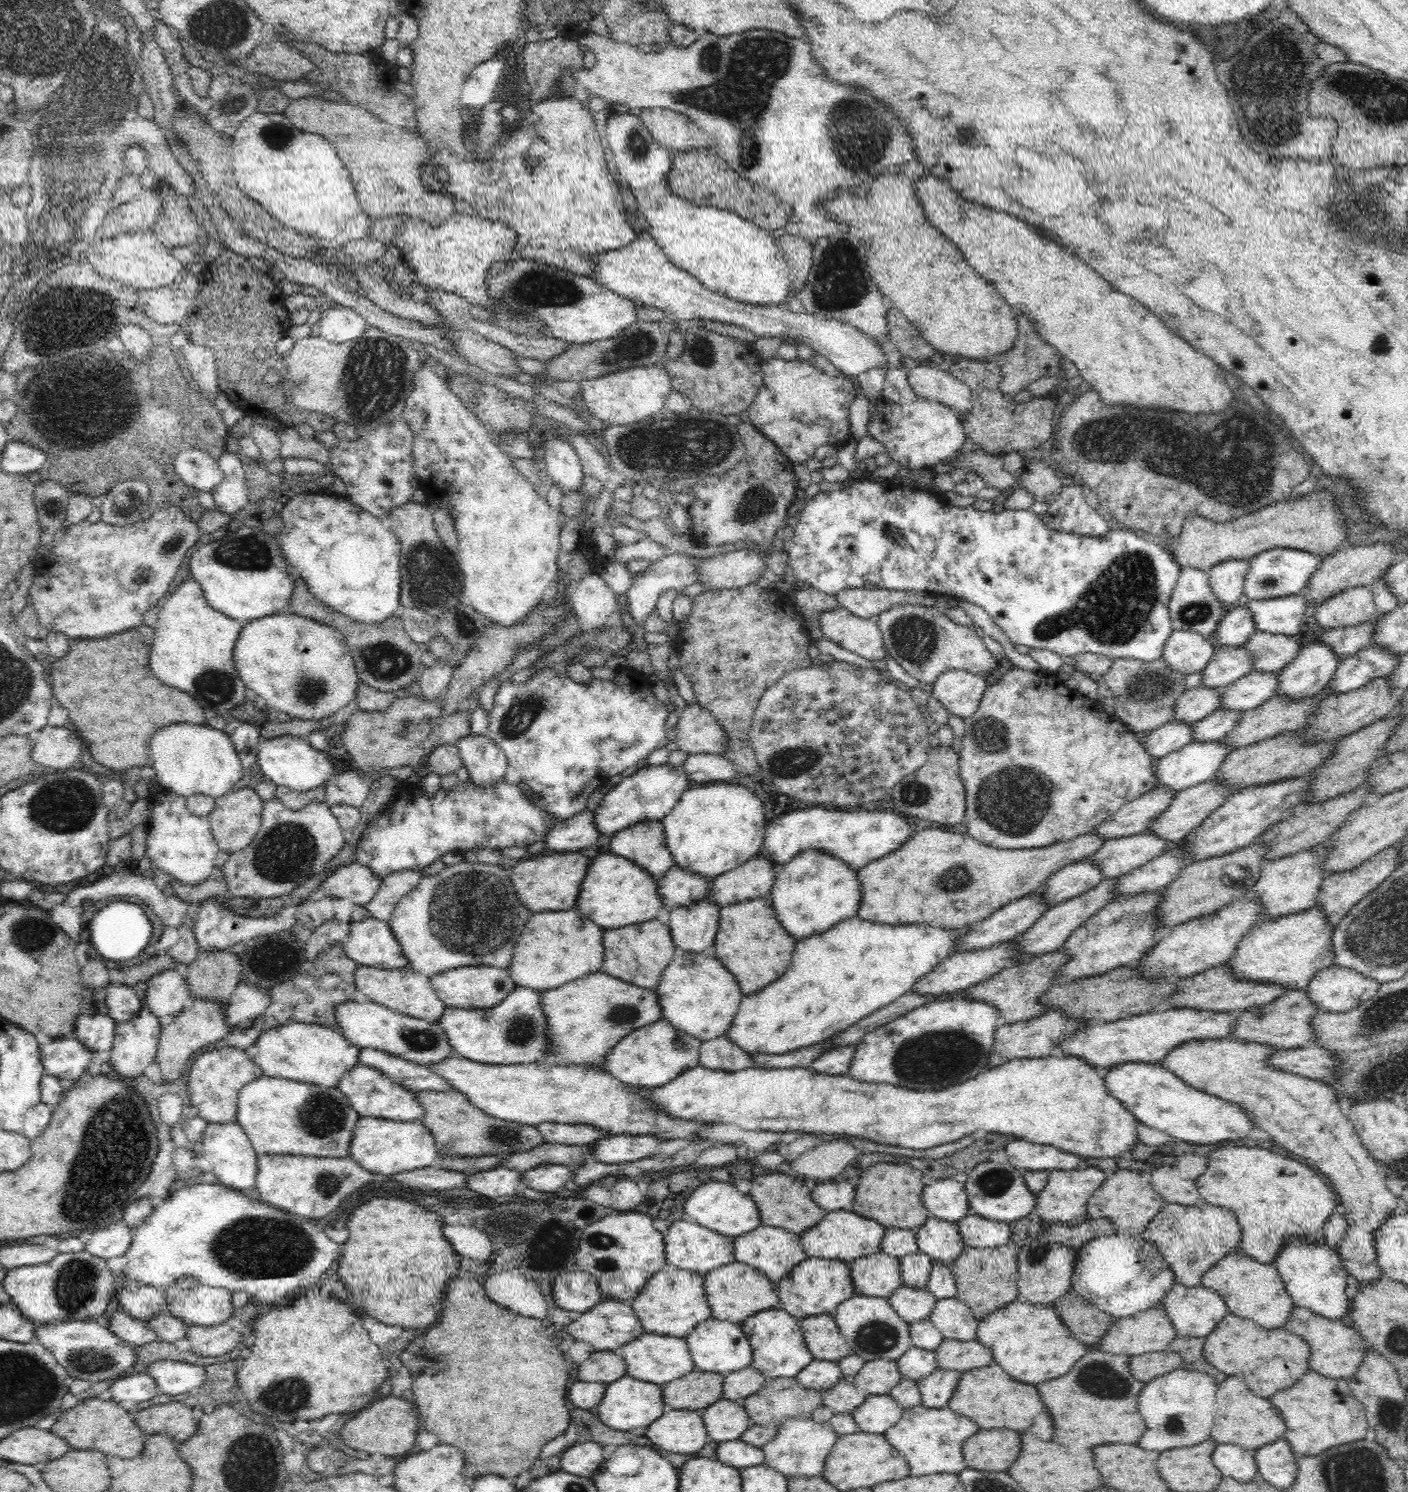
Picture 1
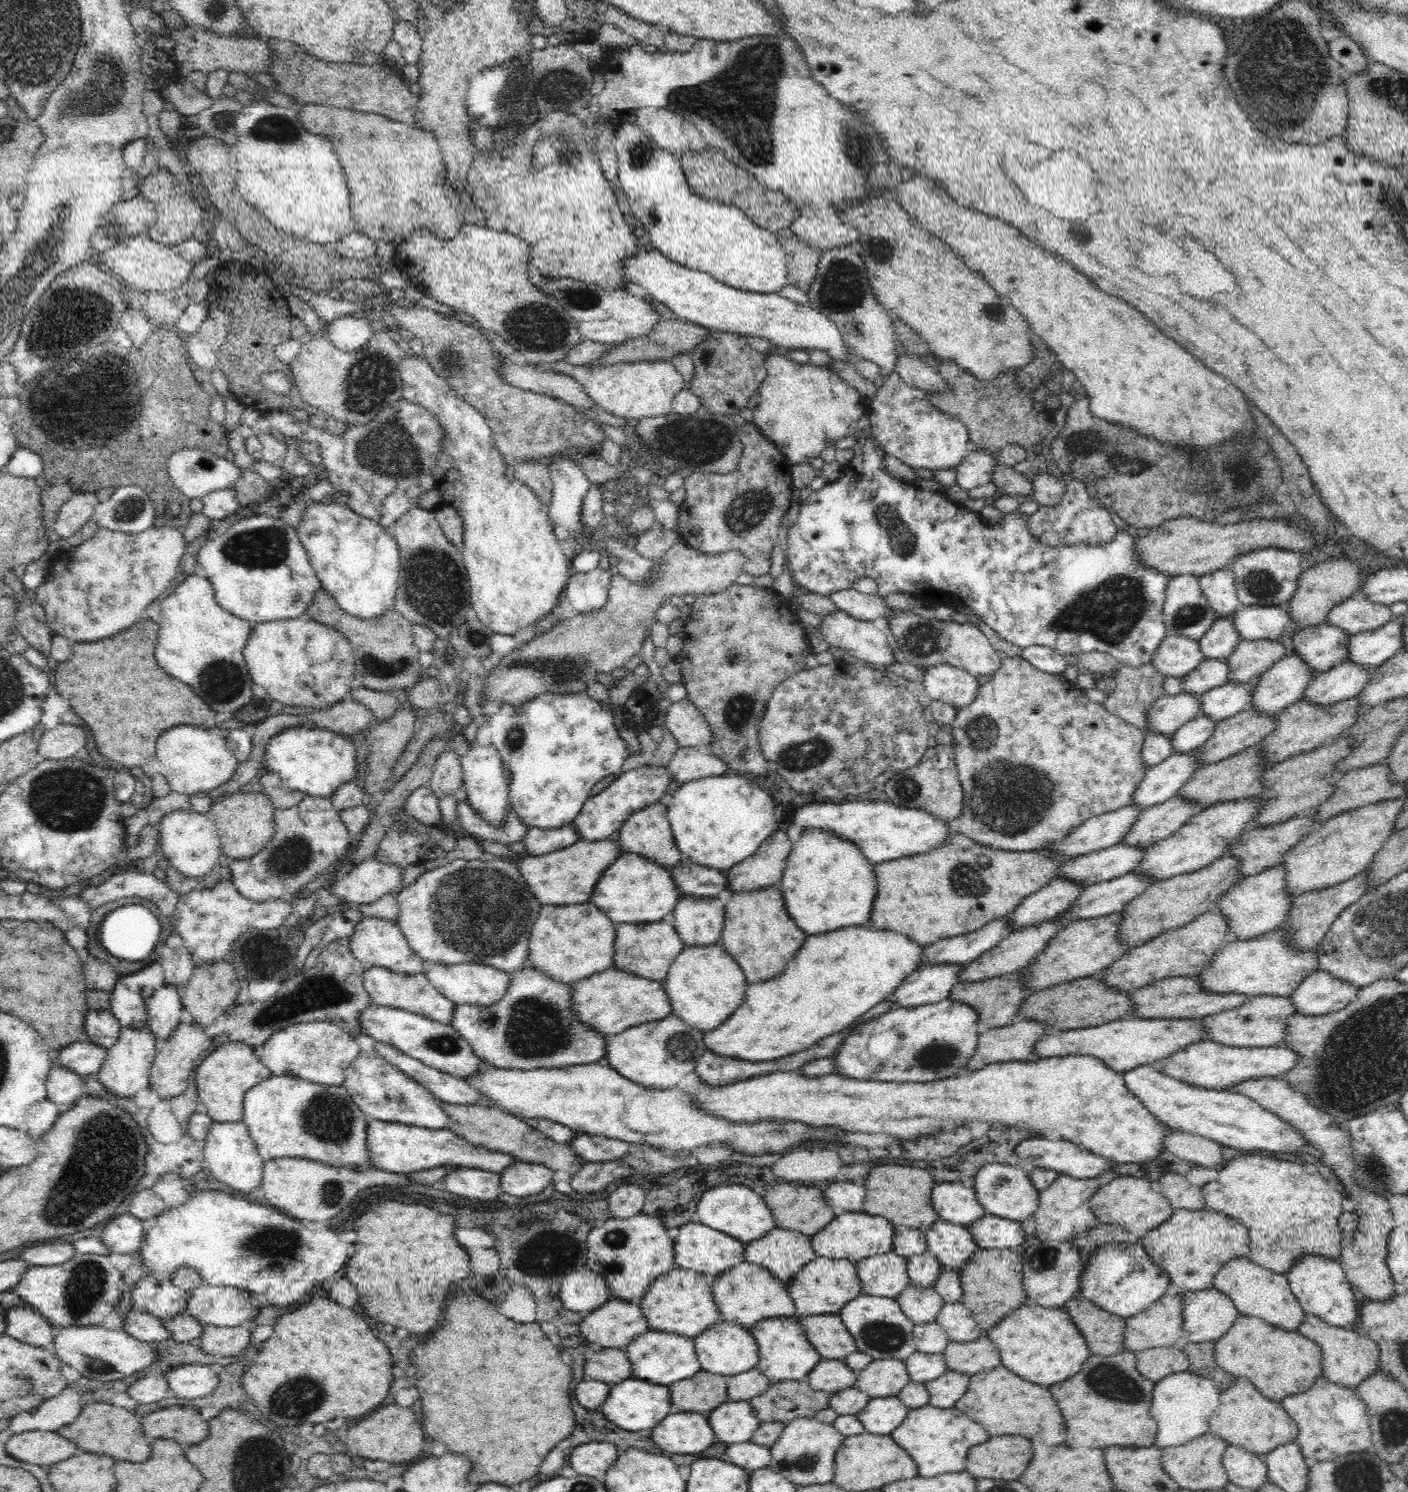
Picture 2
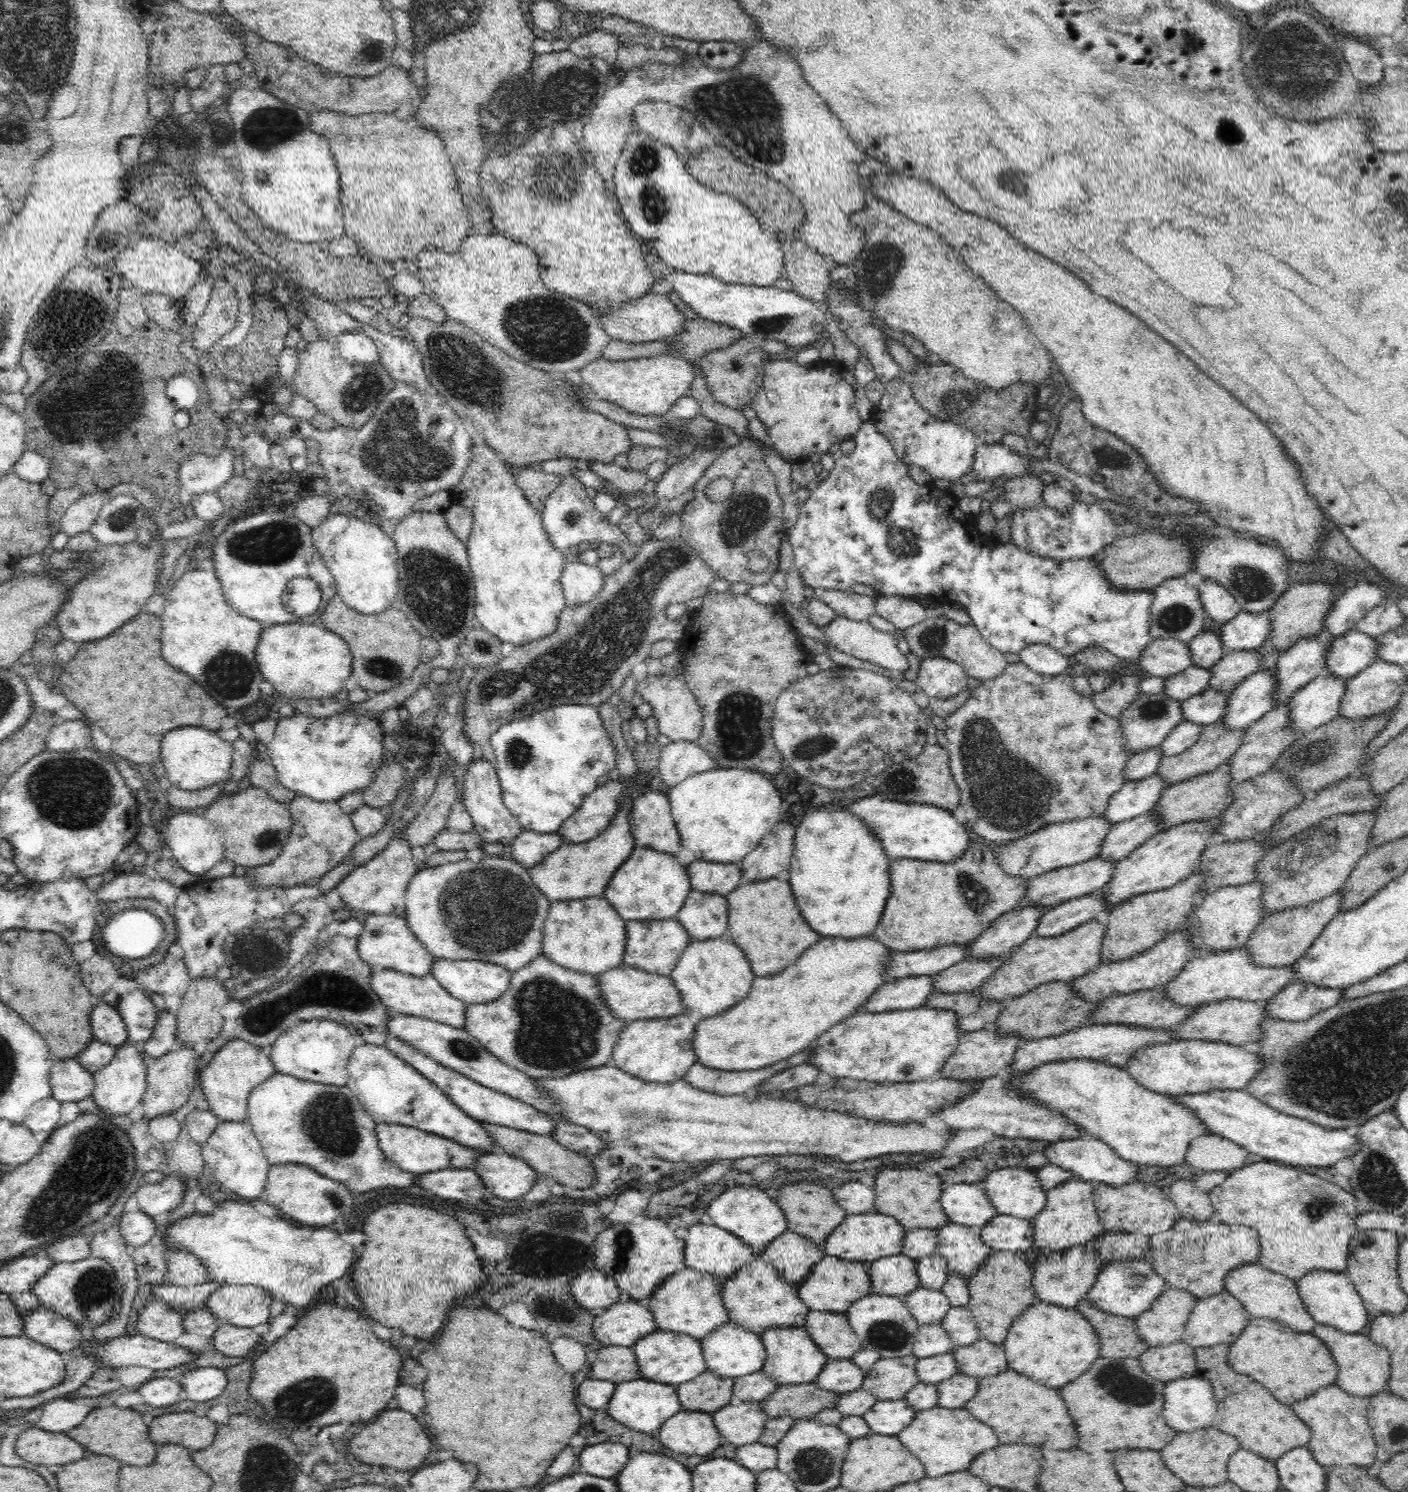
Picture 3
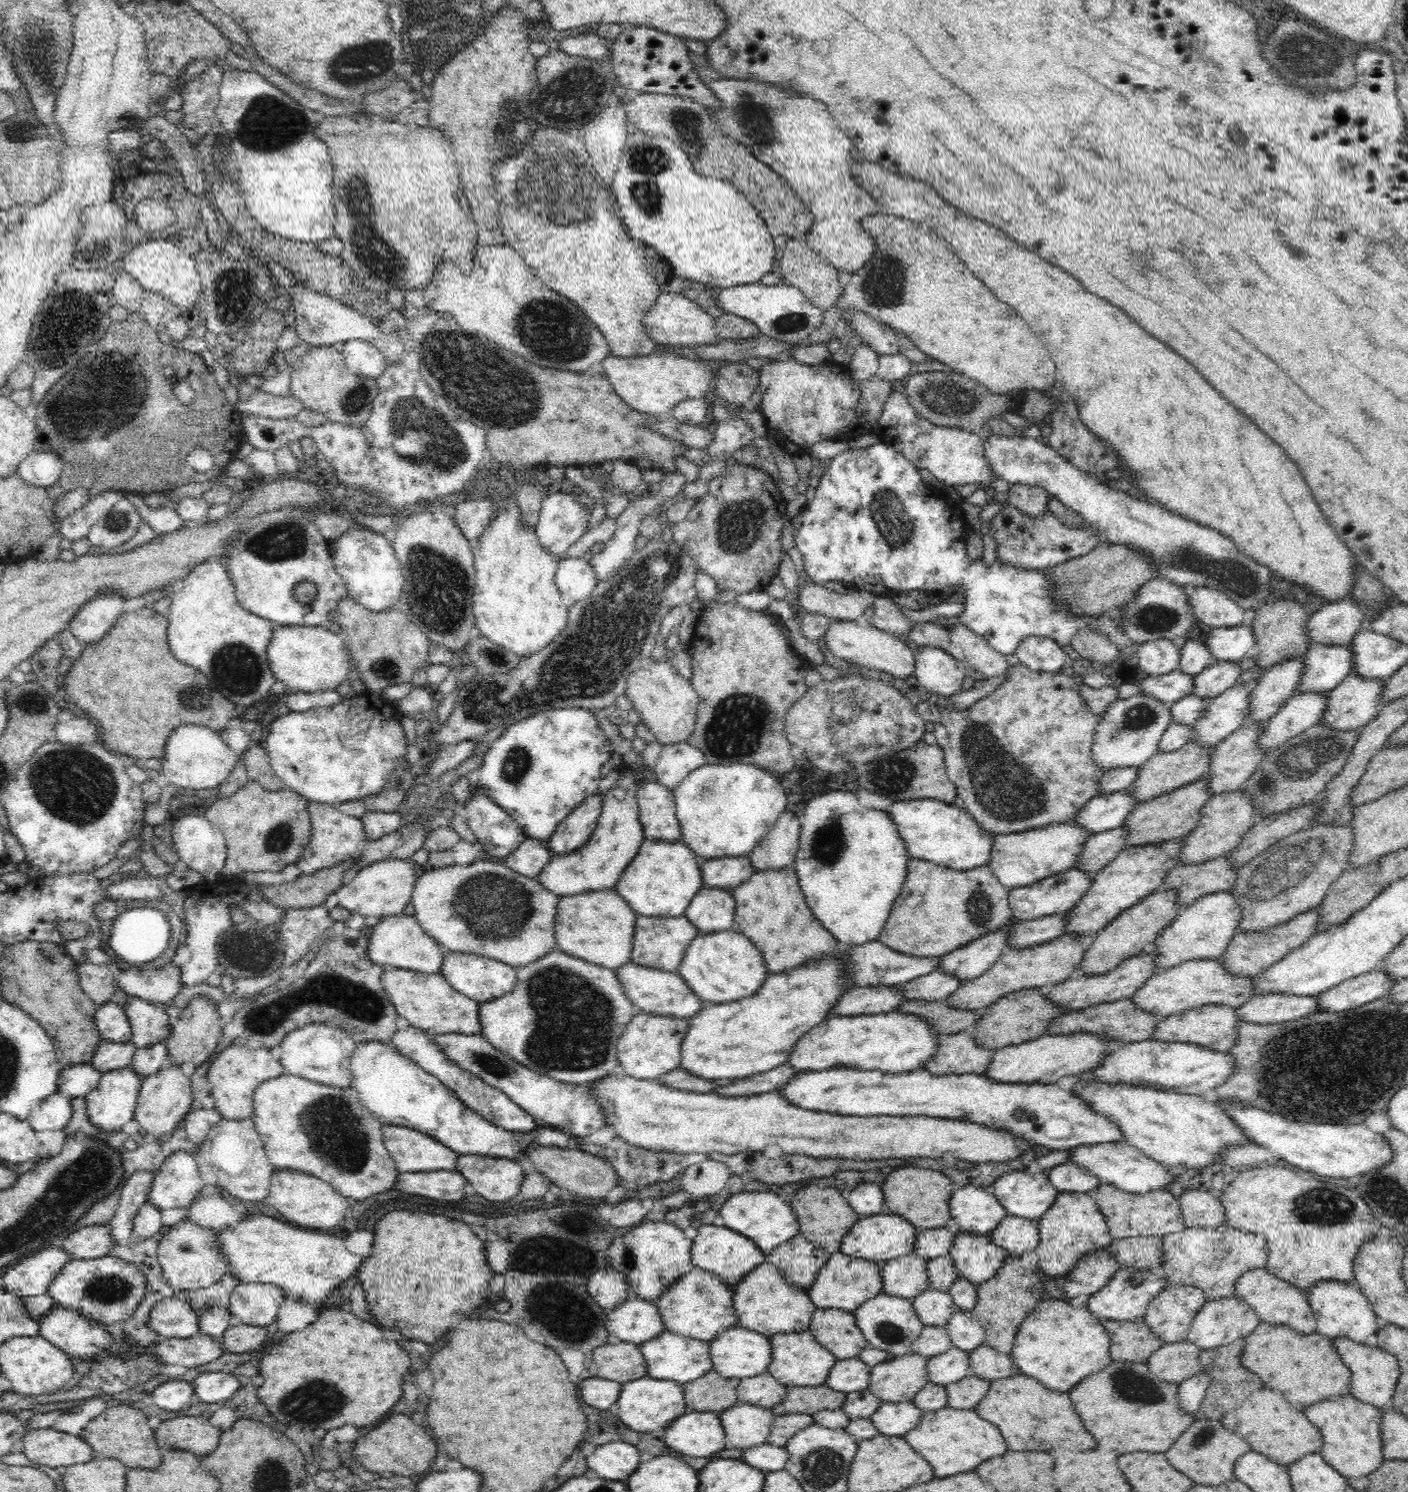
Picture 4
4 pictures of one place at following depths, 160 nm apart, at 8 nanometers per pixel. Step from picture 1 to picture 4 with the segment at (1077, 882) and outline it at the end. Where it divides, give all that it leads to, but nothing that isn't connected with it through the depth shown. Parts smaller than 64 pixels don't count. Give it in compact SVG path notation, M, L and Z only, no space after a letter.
M1012 919L999 929L983 934L967 945L940 957L938 969L958 977L962 982L982 976L1006 951L1010 926L1016 921L1018 920Z

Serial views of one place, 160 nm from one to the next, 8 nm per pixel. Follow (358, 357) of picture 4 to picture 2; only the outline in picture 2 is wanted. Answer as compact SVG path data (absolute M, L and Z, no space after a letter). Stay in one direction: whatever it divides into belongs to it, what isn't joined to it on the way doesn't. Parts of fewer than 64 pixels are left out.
M347 314L331 321L325 327L324 334L336 348L350 352L363 347L373 335L373 331L364 314Z

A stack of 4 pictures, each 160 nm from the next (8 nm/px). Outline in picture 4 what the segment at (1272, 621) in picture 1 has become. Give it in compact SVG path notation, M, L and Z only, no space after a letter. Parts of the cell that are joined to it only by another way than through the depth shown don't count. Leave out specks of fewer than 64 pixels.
M1244 623L1233 626L1223 627L1216 629L1207 629L1205 644L1208 651L1211 652L1212 657L1217 660L1228 660L1229 662L1238 663L1246 658L1248 650L1250 650L1256 644L1255 633L1252 624L1250 626L1244 625Z

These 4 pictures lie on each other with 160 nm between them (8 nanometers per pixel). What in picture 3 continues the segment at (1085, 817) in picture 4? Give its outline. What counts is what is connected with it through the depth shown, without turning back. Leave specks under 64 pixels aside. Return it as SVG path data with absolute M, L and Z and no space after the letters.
M1156 773L1142 780L1128 781L1110 798L1108 808L1102 815L1114 825L1136 818L1152 811L1168 787L1168 781Z

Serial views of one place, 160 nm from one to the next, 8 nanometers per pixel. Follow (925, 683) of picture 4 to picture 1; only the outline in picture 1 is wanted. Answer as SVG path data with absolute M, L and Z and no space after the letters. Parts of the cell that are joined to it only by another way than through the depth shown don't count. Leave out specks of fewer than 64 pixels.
M952 670L944 672L932 684L931 695L948 713L964 719L978 711L990 684L986 677L964 670Z

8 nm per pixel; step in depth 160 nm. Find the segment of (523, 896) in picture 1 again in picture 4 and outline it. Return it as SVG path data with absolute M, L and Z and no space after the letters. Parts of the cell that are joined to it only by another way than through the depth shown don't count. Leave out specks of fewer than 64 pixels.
M627 758L626 772L616 782L618 788L626 788L624 800L614 798L614 790L608 790L602 795L602 814L596 822L590 840L575 851L566 854L556 854L545 864L543 871L537 876L544 888L553 892L558 897L572 896L588 890L606 890L616 884L620 874L624 872L633 856L636 856L640 845L645 839L644 827L639 817L639 802L637 790L641 785L642 776L635 767L635 761Z

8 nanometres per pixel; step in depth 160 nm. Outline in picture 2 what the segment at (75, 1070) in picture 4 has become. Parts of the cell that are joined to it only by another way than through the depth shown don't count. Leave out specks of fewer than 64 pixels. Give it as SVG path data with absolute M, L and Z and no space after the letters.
M51 1066L46 1081L47 1099L57 1105L72 1104L82 1096L80 1074L63 1066Z

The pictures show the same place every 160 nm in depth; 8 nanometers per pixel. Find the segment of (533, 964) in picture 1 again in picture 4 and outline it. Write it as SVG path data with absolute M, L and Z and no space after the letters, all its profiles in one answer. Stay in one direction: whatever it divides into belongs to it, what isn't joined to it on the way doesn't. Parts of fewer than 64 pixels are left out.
M614 890L592 892L588 896L582 892L572 896L559 897L557 907L558 912L554 923L556 947L554 948L562 951L564 954L585 960L590 964L597 964L606 968L617 969L631 962L632 940L635 934L635 922L638 915Z

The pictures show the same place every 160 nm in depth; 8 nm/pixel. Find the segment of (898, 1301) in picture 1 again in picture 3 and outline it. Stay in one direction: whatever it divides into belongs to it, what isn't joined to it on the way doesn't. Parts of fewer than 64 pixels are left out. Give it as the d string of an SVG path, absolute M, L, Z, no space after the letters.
M920 1286L904 1296L903 1301L919 1325L940 1323L951 1307L948 1297L941 1290Z

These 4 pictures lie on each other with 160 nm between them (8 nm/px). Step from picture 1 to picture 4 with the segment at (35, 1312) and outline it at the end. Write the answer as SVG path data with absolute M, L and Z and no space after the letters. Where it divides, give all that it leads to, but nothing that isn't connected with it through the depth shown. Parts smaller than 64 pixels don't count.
M104 1256L98 1259L70 1259L52 1279L45 1292L56 1306L79 1312L107 1326L128 1320L148 1294L147 1280L132 1263Z

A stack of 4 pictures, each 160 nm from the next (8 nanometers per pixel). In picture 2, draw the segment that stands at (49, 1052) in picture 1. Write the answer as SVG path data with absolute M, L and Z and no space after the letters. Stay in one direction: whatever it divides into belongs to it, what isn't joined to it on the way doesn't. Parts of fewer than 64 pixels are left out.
M87 1039L70 1043L59 1050L57 1062L60 1066L86 1077L97 1074L107 1055L107 1049L90 1043Z

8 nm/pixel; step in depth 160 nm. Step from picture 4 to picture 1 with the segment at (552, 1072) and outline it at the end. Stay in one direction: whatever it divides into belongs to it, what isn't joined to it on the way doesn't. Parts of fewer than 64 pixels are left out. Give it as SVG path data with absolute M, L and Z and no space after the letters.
M516 986L500 1004L486 1009L446 1007L439 1018L453 1052L484 1064L524 1064L546 1061L547 1024L539 1005L542 989Z

